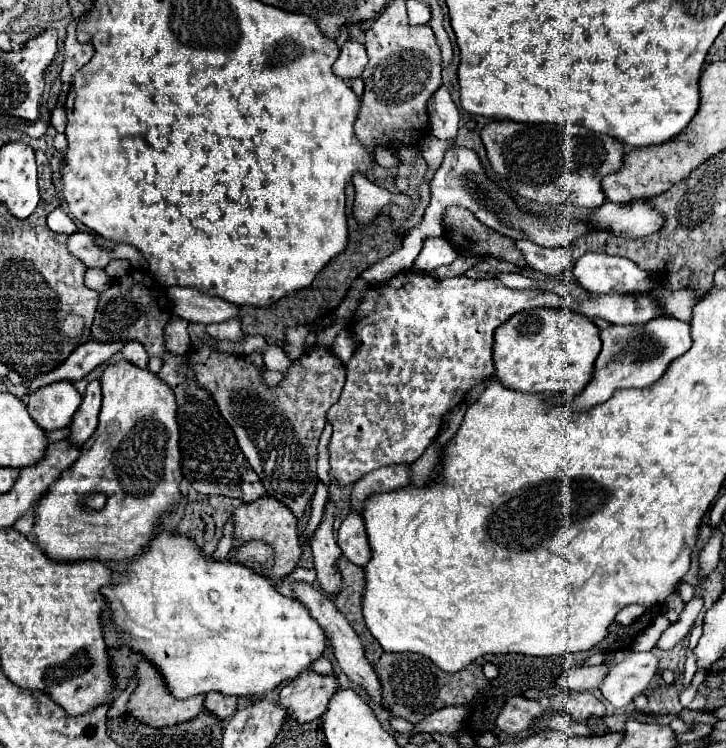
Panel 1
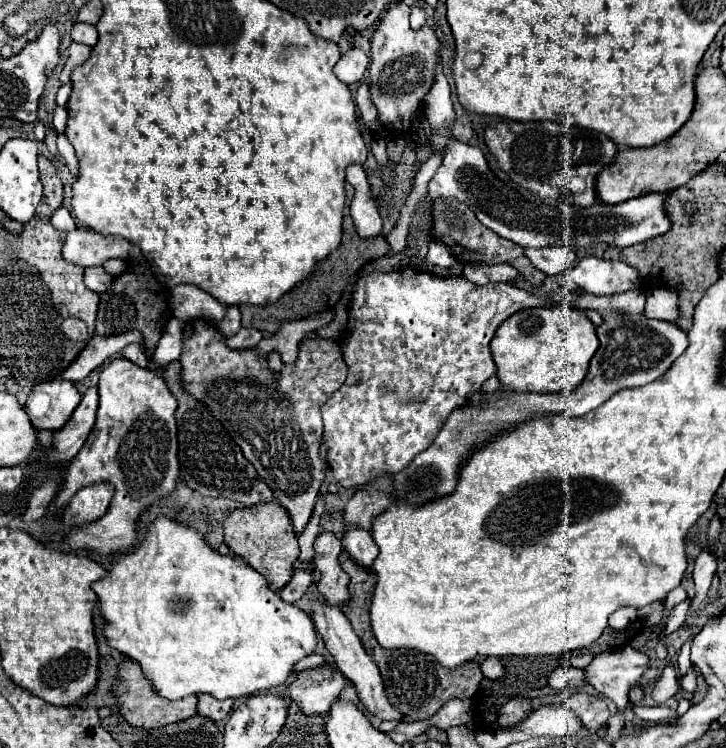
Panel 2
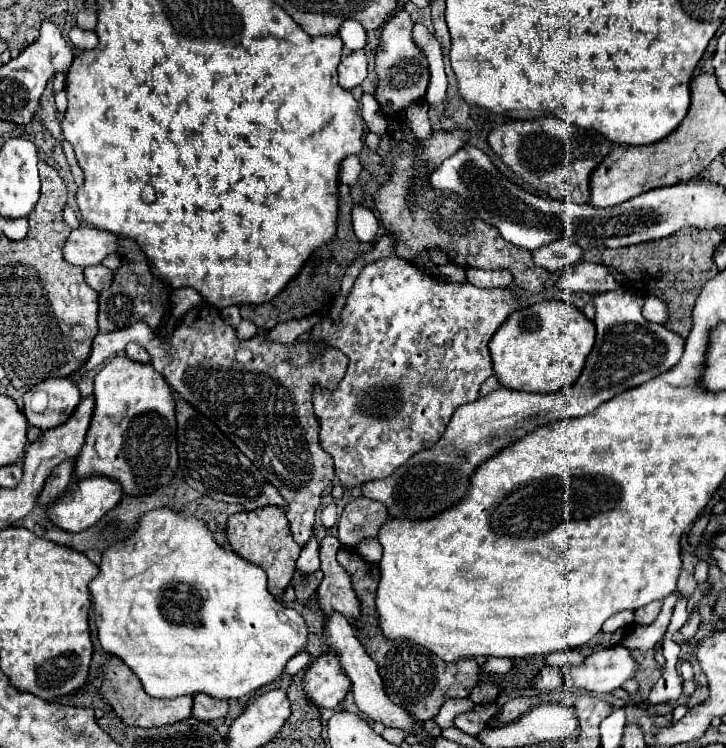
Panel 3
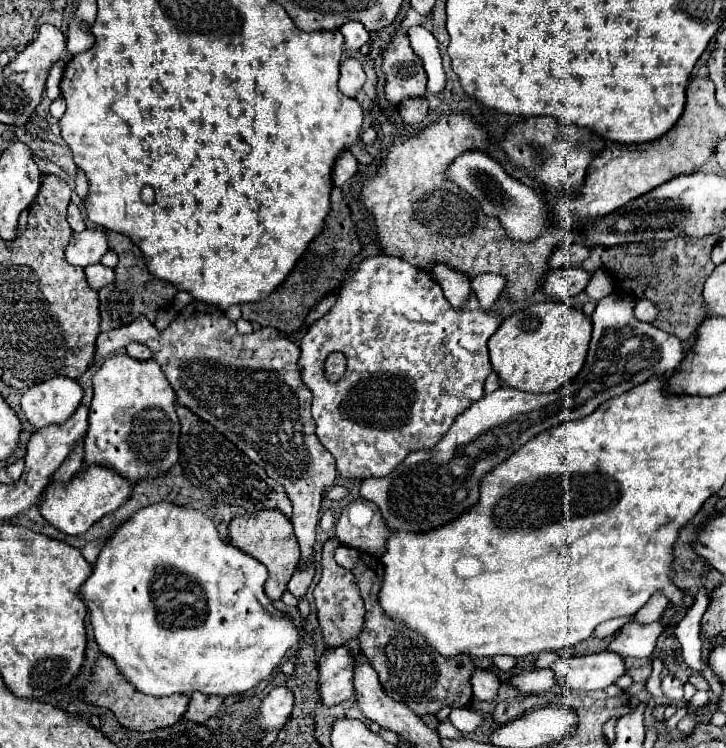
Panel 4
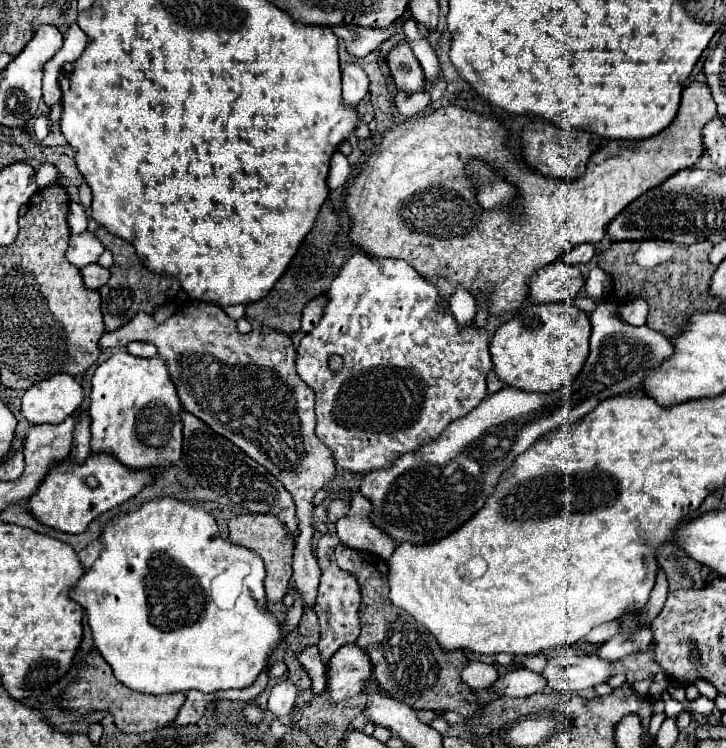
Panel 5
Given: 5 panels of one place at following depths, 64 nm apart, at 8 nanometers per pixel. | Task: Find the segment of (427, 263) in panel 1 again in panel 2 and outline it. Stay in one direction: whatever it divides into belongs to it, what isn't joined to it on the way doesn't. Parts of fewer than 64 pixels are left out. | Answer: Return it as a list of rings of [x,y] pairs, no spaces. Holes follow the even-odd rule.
[[[430,242],[428,246],[428,256],[426,256],[426,262],[428,264],[434,264],[434,266],[442,266],[442,268],[448,268],[456,262],[456,258],[452,256],[452,252],[446,248],[446,246],[440,246],[434,242]]]

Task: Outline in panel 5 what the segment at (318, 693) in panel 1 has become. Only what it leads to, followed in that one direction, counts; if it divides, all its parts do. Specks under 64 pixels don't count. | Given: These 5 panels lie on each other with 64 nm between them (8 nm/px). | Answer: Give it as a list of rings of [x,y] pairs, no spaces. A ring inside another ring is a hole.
[[[356,644],[342,646],[328,664],[328,696],[332,702],[340,702],[360,694],[370,678],[372,662],[368,652]]]

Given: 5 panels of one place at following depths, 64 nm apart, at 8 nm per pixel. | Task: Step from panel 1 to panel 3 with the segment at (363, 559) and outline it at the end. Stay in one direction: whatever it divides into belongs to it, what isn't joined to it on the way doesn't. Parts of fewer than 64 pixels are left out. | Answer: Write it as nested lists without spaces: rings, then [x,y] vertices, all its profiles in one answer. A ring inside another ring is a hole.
[[[378,540],[360,542],[356,546],[356,552],[360,552],[360,556],[364,556],[368,562],[378,562],[380,556],[382,556],[382,548],[380,548],[380,542]]]

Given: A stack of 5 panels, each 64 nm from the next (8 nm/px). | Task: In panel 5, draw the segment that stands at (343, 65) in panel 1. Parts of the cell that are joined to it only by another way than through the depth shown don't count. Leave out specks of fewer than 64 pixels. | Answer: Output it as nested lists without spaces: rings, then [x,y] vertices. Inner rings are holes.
[[[358,64],[342,66],[342,102],[348,108],[356,108],[358,102],[368,94],[370,80],[368,74]]]

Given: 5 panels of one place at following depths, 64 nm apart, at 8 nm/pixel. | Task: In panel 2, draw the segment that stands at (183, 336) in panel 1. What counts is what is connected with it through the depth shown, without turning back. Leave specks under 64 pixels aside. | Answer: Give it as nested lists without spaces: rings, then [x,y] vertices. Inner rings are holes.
[[[172,318],[166,324],[160,338],[160,346],[156,348],[154,360],[150,362],[150,368],[156,370],[162,364],[178,360],[178,356],[182,352],[182,328],[184,328],[184,324],[176,318]]]

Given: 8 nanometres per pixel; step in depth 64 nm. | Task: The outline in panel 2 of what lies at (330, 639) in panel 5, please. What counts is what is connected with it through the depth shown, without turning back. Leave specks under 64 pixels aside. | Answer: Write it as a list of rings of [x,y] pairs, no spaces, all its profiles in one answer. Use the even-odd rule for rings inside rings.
[[[324,532],[316,538],[316,568],[320,570],[322,578],[318,582],[318,592],[324,600],[332,606],[342,606],[350,602],[348,594],[348,574],[338,564],[338,554],[342,552],[340,540],[332,532]]]

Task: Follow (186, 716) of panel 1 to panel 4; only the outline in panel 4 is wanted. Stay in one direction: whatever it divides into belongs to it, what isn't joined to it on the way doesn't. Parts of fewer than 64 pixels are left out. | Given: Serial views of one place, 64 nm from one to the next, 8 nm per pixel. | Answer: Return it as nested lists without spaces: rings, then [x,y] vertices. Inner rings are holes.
[[[100,656],[92,668],[90,674],[90,682],[82,688],[84,692],[84,700],[92,706],[102,706],[108,708],[116,714],[116,720],[130,730],[138,730],[138,732],[150,732],[150,730],[158,730],[164,726],[172,726],[174,722],[178,722],[186,708],[188,708],[188,696],[186,694],[176,694],[176,696],[164,696],[164,698],[156,698],[156,696],[146,696],[142,692],[136,692],[136,688],[132,688],[132,684],[128,684],[120,672],[116,672],[116,666],[112,664],[112,660],[108,656]]]

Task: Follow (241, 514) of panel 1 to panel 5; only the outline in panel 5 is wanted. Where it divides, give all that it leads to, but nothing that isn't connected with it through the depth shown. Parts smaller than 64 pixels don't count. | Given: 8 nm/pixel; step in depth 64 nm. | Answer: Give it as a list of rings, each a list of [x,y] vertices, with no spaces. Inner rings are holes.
[[[246,514],[246,516],[234,516],[228,522],[230,530],[230,540],[234,544],[240,544],[244,548],[250,548],[258,552],[266,564],[266,598],[270,602],[280,602],[282,596],[288,592],[288,580],[292,576],[292,554],[294,554],[294,540],[284,532],[284,526],[280,526],[280,520],[274,516],[264,516],[264,514]]]

